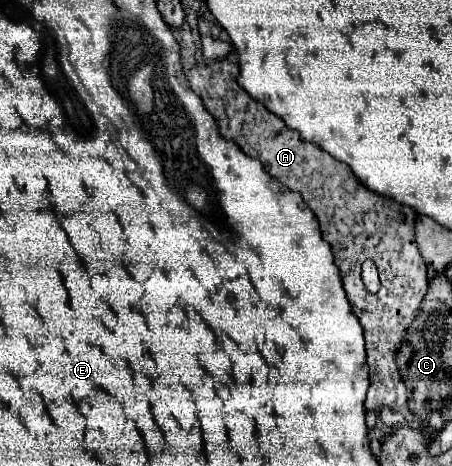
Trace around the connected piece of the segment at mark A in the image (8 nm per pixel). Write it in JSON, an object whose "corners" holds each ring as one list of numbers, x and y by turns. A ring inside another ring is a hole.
{"corners":[[217,60,209,66,193,66,187,72,191,90,203,100,209,114,217,120,221,136,237,142,247,156,261,160,265,172,277,178,285,188,301,192,307,206,315,212,323,238,333,248,347,298,365,330,371,380,365,408,399,408,407,402,407,388,397,368,397,350,401,348,409,324,417,318,417,312,421,312,421,302,429,288,429,272,413,240,417,212,367,190,353,176,347,164,335,160,315,144,303,142,299,134,289,130,279,116,271,114,261,102,253,100,237,84,237,76,239,66,231,60],[365,260,373,260,379,268,381,290,377,294,371,294,365,288,359,268,343,270,343,266,361,266]]}

